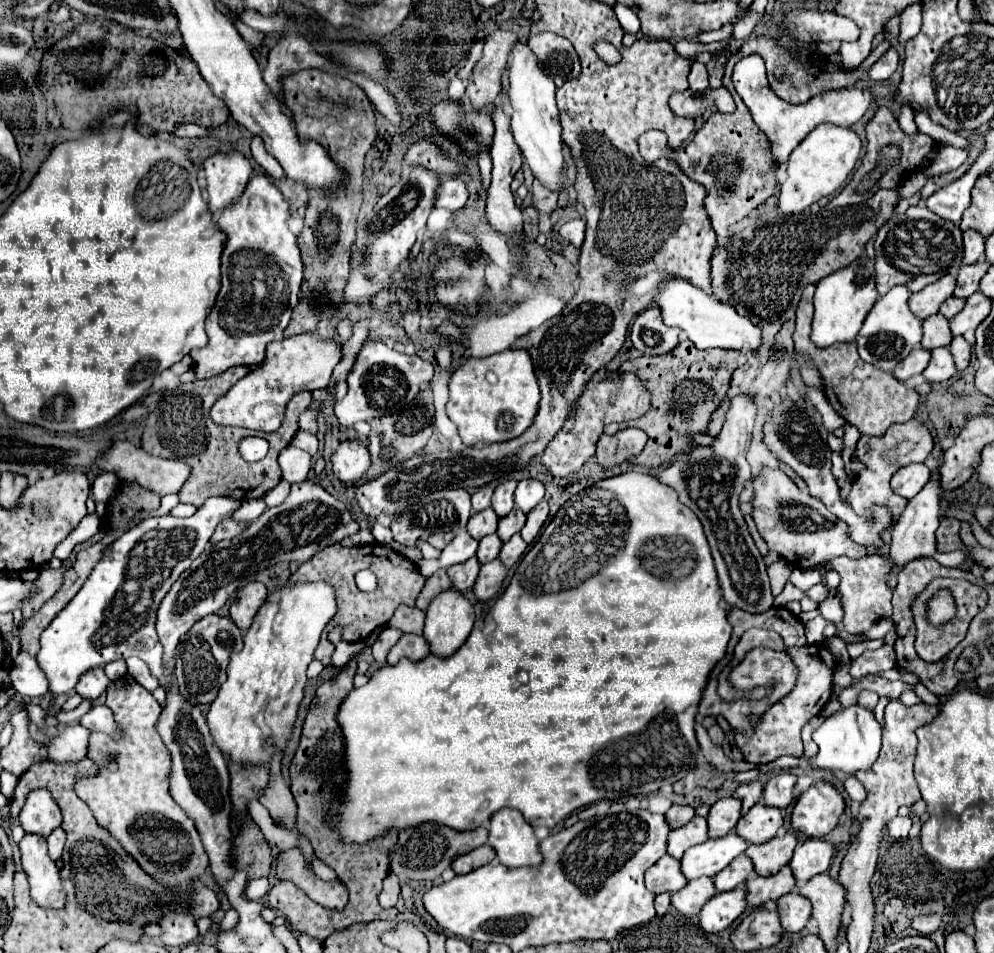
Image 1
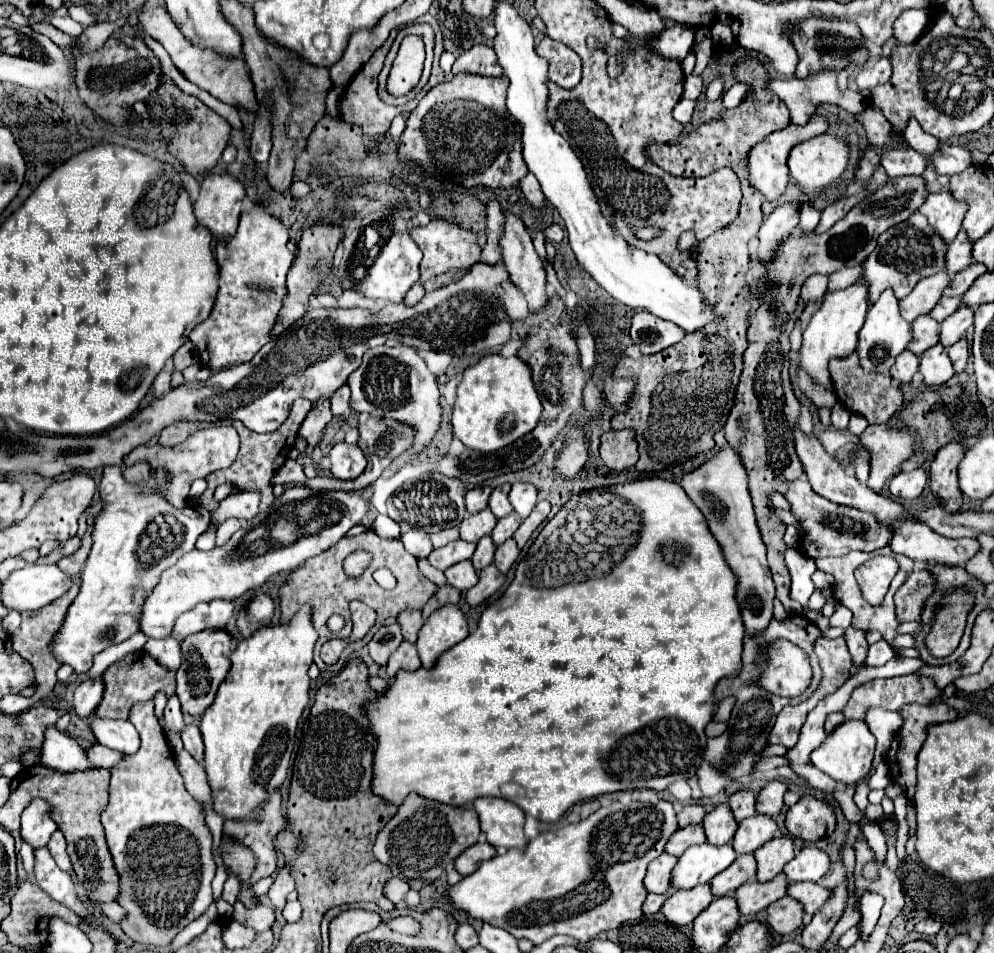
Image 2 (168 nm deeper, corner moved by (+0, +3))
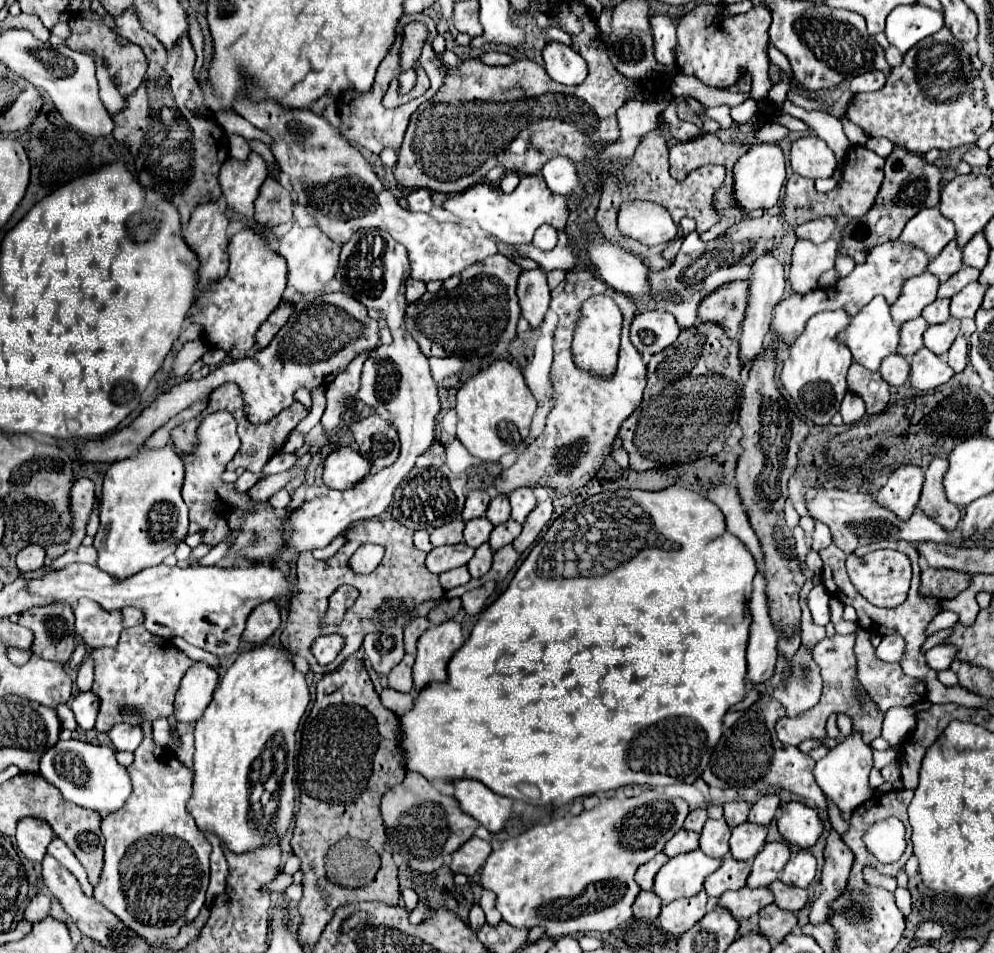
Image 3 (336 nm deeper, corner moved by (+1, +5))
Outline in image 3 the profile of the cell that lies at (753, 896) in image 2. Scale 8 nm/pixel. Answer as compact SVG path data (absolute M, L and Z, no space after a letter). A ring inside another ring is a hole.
M741 887L739 891L727 891L721 895L719 905L727 907L733 917L739 919L747 919L755 913L759 913L765 905L773 903L773 893L769 887L763 889L751 889L751 887Z

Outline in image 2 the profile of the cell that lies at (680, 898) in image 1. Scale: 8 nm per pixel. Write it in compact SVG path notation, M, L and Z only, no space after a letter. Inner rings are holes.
M708 883L694 889L680 889L662 905L662 913L666 921L676 927L692 925L692 921L712 903L712 899Z

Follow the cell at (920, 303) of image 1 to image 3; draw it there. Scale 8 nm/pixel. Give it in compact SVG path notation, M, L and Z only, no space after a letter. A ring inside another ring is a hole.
M929 271L905 281L899 299L891 305L893 321L901 325L909 319L919 317L923 307L937 299L937 287L939 287L939 279Z

